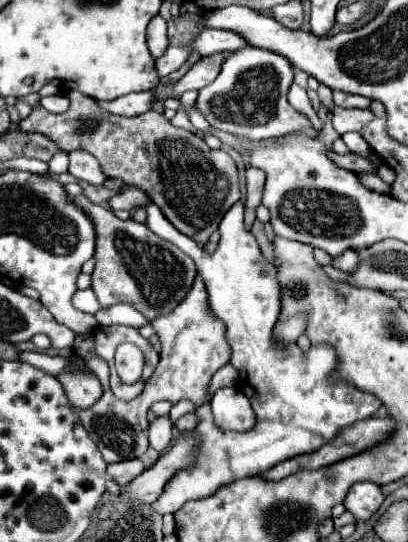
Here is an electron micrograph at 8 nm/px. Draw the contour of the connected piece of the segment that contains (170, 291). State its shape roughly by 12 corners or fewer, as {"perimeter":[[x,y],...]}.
{"perimeter":[[83,194],[97,230],[91,288],[103,306],[169,314],[195,262],[145,224]]}

